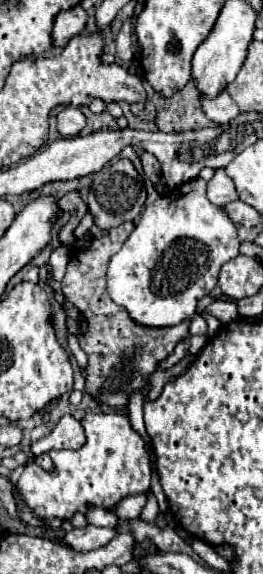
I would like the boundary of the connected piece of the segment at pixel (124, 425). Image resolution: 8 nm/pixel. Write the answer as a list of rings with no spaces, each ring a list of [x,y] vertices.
[[[111,411],[111,413],[85,413],[81,419],[81,425],[85,429],[85,445],[71,451],[71,449],[53,449],[49,451],[51,461],[53,461],[53,471],[45,471],[35,463],[27,463],[23,467],[23,473],[17,481],[17,487],[23,495],[23,501],[35,511],[37,517],[43,519],[71,519],[75,513],[87,513],[91,507],[101,507],[101,509],[113,509],[119,501],[131,495],[147,493],[149,491],[149,479],[151,479],[151,467],[149,467],[149,455],[145,451],[141,435],[131,427],[129,415],[121,411]]]

